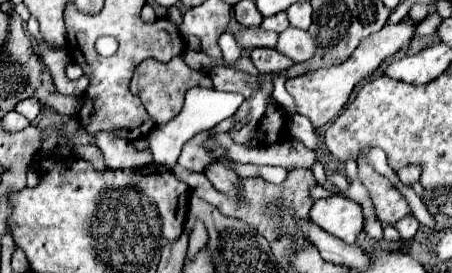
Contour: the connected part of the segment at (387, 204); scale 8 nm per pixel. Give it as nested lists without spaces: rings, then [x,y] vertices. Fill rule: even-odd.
[[[358,165],[358,179],[368,189],[376,207],[376,217],[380,217],[382,223],[396,223],[412,213],[408,201],[394,189],[394,185],[386,177],[378,175],[370,165]]]

